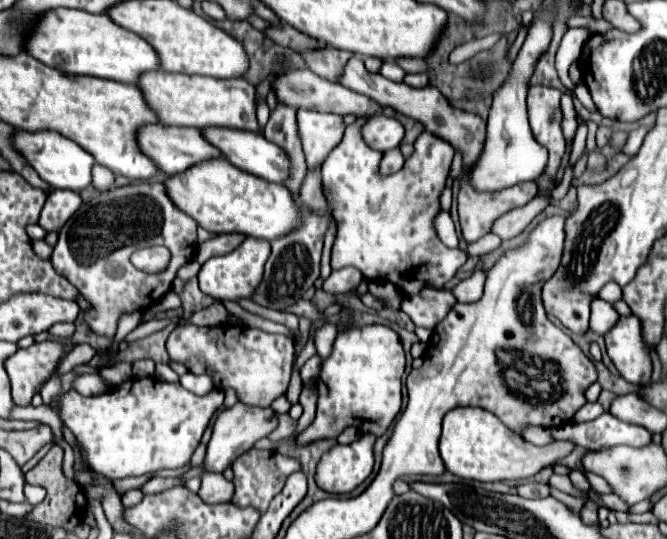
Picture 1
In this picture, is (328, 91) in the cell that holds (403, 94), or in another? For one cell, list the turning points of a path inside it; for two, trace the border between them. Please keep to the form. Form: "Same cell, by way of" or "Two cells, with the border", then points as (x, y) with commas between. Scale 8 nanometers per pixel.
Two cells, with the border (338, 81), (342, 86), (351, 88), (354, 92), (365, 94), (377, 100), (383, 107)

